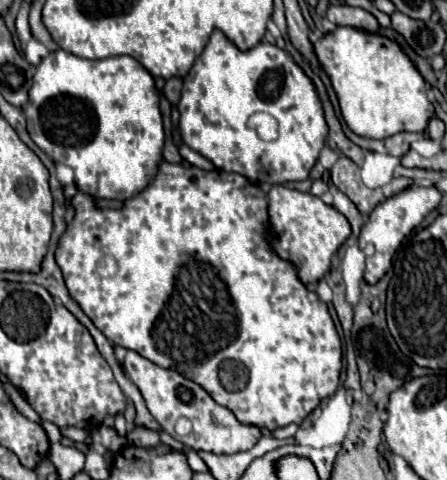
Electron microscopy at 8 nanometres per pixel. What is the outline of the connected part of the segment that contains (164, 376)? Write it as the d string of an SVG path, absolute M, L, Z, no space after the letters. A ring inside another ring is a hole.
M128 351L126 359L124 359L124 371L132 379L132 383L140 389L152 417L160 423L160 427L166 433L170 433L176 441L184 443L186 447L212 451L212 453L238 453L238 451L252 449L256 445L256 441L260 439L260 429L256 425L240 423L228 407L218 405L198 383L194 383L192 379L186 379L178 371L164 369L164 367L140 357L134 351ZM180 417L186 417L192 423L192 431L188 435L178 435L174 431L174 425Z

